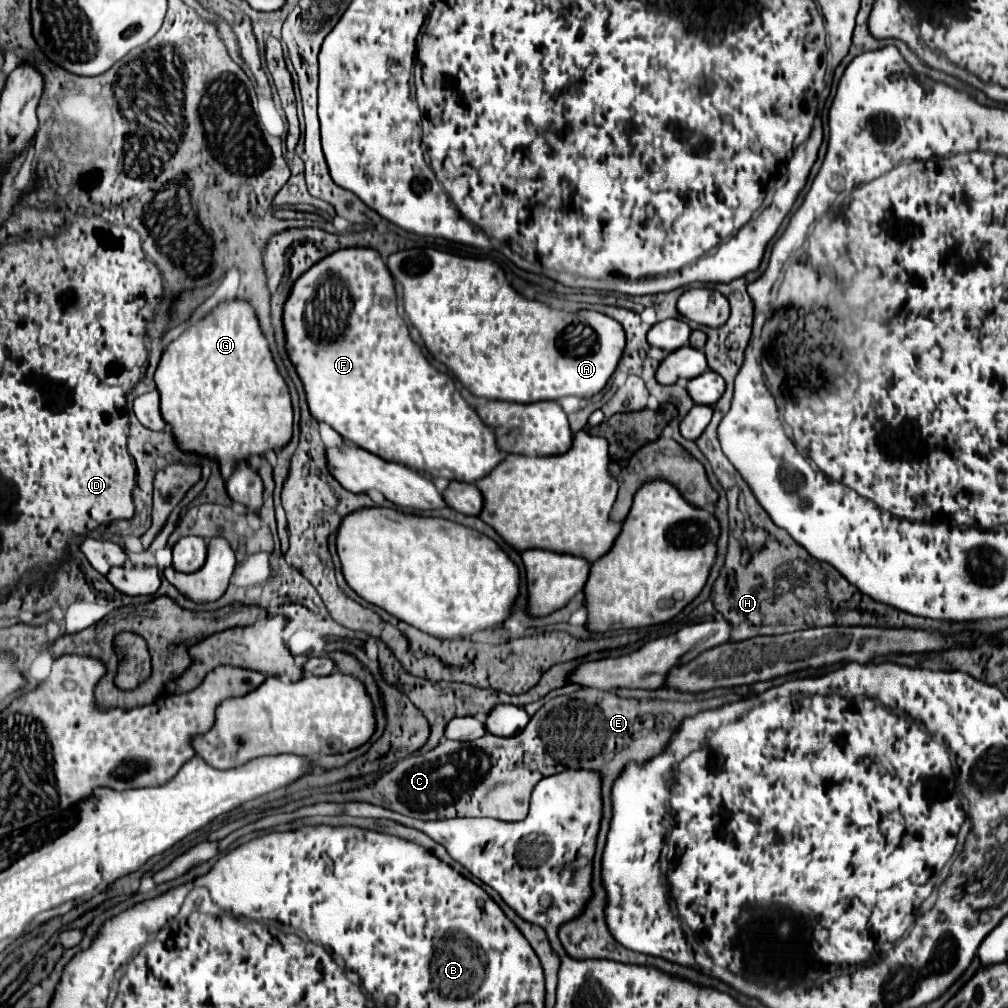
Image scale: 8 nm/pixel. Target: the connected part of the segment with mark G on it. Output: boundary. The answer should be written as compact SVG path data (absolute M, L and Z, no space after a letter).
M244 300L216 306L172 340L162 354L154 380L160 392L162 418L170 424L172 436L182 452L194 452L216 462L228 460L236 466L248 462L254 454L266 456L268 450L284 448L292 440L292 404L288 386L272 360L252 306Z

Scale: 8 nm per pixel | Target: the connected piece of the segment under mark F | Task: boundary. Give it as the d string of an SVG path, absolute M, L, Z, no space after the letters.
M344 248L344 250L338 250L338 252L332 252L322 262L308 268L294 282L294 288L290 290L290 296L286 298L286 304L284 304L284 310L282 310L282 322L284 322L284 336L286 336L286 352L288 352L288 358L298 372L298 378L302 380L312 416L316 420L328 422L350 444L360 446L360 448L364 448L364 450L368 450L368 452L372 452L372 454L376 454L384 460L398 462L398 464L404 464L404 466L410 466L410 468L416 468L416 470L422 470L422 472L430 472L432 476L442 476L446 480L458 480L458 482L476 482L476 480L484 478L498 462L504 460L506 454L496 448L492 428L482 426L482 420L478 418L478 414L466 404L466 400L456 390L454 380L448 374L442 374L436 368L432 368L428 364L426 356L422 354L422 348L416 342L412 342L412 338L408 334L408 326L398 316L394 278L390 276L386 262L380 258L380 254L376 250L372 250L372 248Z

